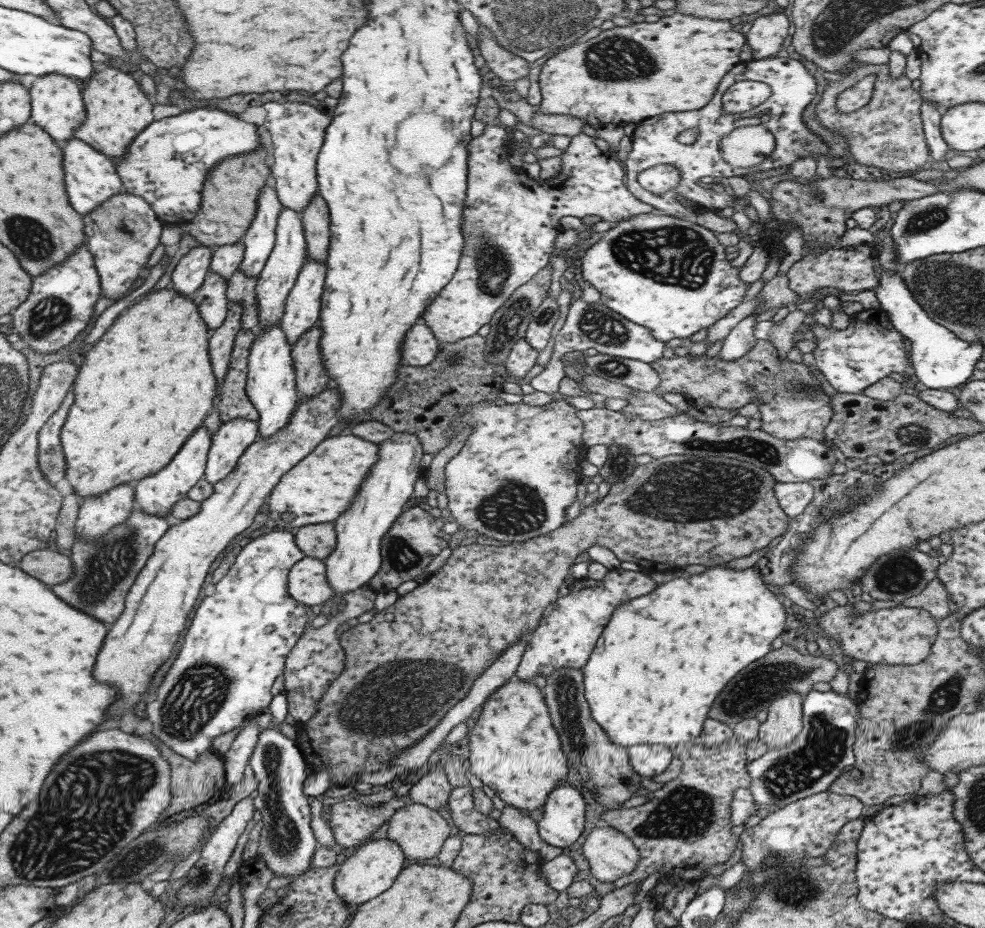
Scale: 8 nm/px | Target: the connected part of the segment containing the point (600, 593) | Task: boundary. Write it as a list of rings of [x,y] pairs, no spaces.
[[[620,567],[607,571],[607,574],[599,580],[589,578],[573,580],[571,588],[569,588],[569,594],[558,596],[555,600],[556,604],[554,605],[554,608],[547,612],[545,616],[542,616],[537,628],[529,634],[527,646],[525,646],[521,660],[514,672],[514,679],[529,681],[533,680],[535,676],[543,676],[543,678],[547,678],[547,674],[553,672],[553,670],[557,670],[557,668],[580,669],[589,658],[589,655],[595,646],[595,641],[599,638],[599,635],[607,624],[607,620],[609,620],[609,616],[611,616],[613,610],[627,600],[651,592],[655,586],[655,582],[653,582],[649,575],[645,575],[639,571],[623,570]]]

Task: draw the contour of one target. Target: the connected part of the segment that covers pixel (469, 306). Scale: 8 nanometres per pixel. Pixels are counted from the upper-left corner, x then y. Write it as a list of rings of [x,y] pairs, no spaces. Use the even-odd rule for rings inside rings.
[[[492,124],[485,125],[483,133],[471,139],[467,146],[466,190],[463,198],[463,254],[453,280],[439,290],[429,308],[423,310],[423,322],[432,336],[440,344],[451,344],[460,339],[474,336],[485,326],[492,314],[511,296],[516,288],[533,278],[549,260],[553,252],[555,236],[564,231],[559,219],[563,216],[599,216],[602,220],[615,224],[637,214],[655,212],[650,204],[637,200],[624,185],[624,168],[621,162],[610,153],[603,153],[594,144],[594,137],[575,134],[568,146],[563,149],[560,172],[553,178],[537,180],[529,178],[520,167],[509,162],[511,153],[510,134]]]

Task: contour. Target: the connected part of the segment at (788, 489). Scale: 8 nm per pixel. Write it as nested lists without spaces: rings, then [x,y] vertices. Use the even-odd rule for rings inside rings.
[[[783,482],[773,484],[773,492],[777,497],[781,510],[792,518],[801,514],[805,506],[813,498],[813,489],[805,482]]]

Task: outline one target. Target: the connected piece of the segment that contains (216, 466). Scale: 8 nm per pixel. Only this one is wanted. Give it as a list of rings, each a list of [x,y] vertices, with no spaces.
[[[233,419],[224,422],[210,436],[204,469],[205,480],[215,484],[237,465],[243,451],[258,437],[257,422]]]

